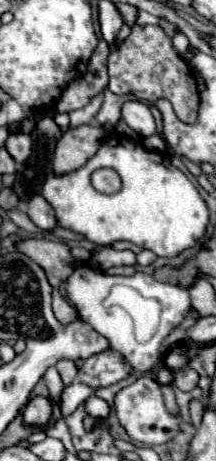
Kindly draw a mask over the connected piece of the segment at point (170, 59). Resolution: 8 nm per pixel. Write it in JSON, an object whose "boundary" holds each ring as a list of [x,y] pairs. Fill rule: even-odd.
{"boundary":[[[135,24],[129,38],[109,54],[109,90],[115,94],[135,94],[137,98],[149,100],[149,104],[155,104],[159,98],[167,98],[173,104],[173,110],[181,122],[197,122],[197,82],[191,74],[189,64],[175,52],[171,38],[161,26]]]}

